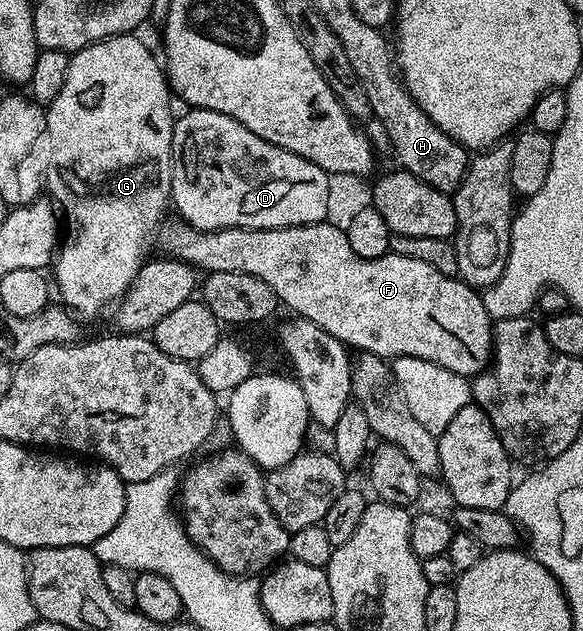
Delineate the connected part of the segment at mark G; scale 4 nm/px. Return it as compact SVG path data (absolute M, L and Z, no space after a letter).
M135 33L116 34L112 38L103 38L101 42L95 42L86 48L75 51L70 57L70 68L66 72L66 84L62 84L62 92L58 92L56 99L46 108L51 145L50 156L52 157L47 175L46 190L58 203L59 209L62 211L63 221L66 223L66 233L59 243L54 259L54 271L56 270L54 286L55 289L56 286L60 289L61 299L59 298L59 301L80 320L96 318L108 305L111 307L123 299L125 292L136 281L144 263L149 261L150 255L153 253L153 251L151 252L152 242L154 246L154 239L165 221L164 213L170 210L172 196L172 128L174 125L172 102L174 103L174 95L169 87L166 70L161 59L157 55L155 58L152 55L151 48L142 39L136 37Z

